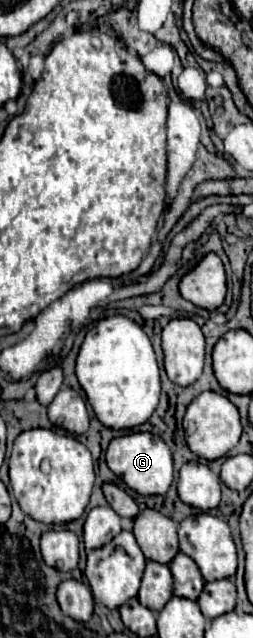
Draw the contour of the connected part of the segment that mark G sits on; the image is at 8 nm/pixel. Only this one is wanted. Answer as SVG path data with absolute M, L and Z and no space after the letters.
M130 433L112 439L106 453L108 467L112 473L122 479L132 491L148 497L148 495L164 495L172 483L172 453L168 445L152 433Z

